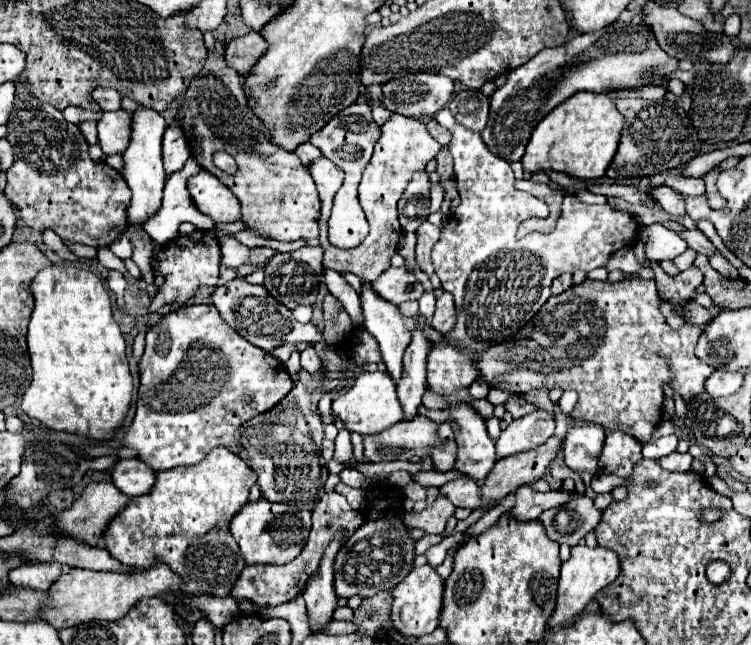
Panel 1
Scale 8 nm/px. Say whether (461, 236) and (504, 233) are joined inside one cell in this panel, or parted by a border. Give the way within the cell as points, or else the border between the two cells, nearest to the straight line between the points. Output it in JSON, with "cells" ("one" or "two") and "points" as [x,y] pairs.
{"cells":"one","points":[[468,232]]}

